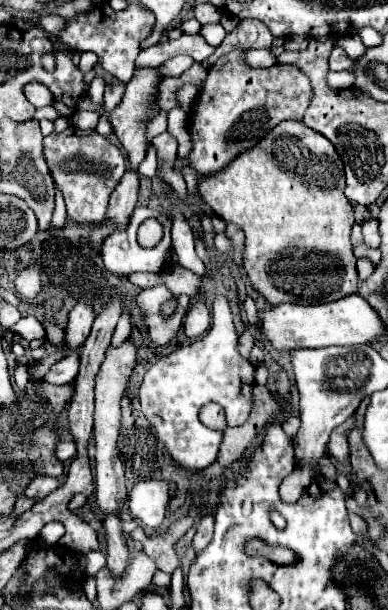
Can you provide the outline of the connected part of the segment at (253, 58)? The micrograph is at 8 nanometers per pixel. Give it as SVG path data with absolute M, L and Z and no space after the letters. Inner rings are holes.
M249 49L245 55L251 67L271 67L277 63L277 57L271 53L271 49Z

